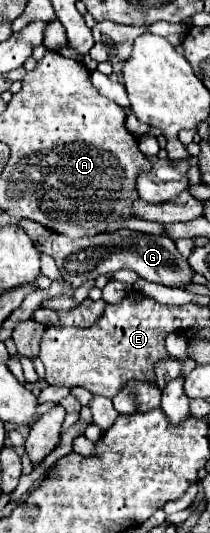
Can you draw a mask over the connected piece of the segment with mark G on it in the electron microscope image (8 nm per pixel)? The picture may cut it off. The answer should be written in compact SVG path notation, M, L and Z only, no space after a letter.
M120 229L114 233L104 233L96 237L80 237L80 239L70 239L66 235L50 235L46 239L36 239L34 245L54 257L62 277L76 289L82 283L96 279L100 275L108 275L120 269L130 269L136 271L142 279L168 285L168 287L182 287L192 281L192 267L188 261L178 253L176 245L172 239L164 235L148 235L140 231L130 231L130 229Z

